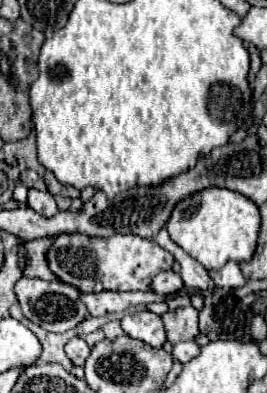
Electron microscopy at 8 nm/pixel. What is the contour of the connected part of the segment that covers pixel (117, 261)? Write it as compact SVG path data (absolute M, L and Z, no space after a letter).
M80 233L60 235L46 253L50 271L64 283L82 293L94 291L152 291L152 279L172 267L174 257L158 243L138 235L112 235L108 239L86 237Z

